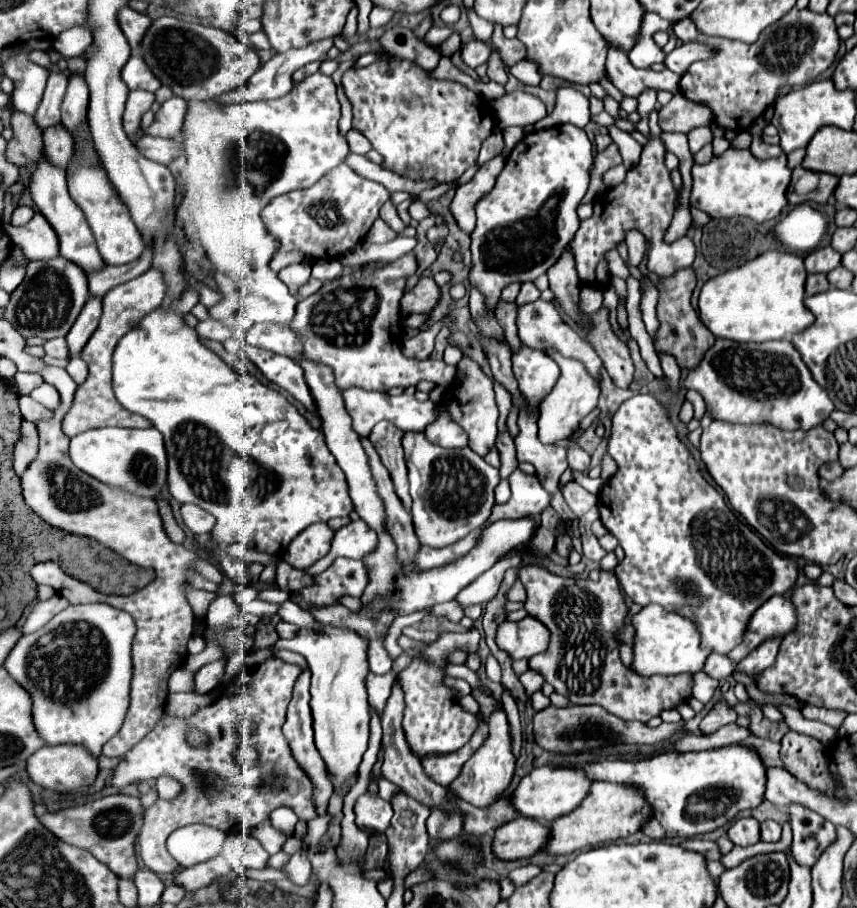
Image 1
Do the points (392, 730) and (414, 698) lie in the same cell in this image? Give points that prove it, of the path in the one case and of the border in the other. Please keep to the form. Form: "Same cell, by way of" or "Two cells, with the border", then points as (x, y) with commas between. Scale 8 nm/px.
Two cells, with the border (395, 682), (401, 687), (406, 704), (402, 723), (405, 738), (409, 746), (411, 746), (411, 750), (420, 759)

